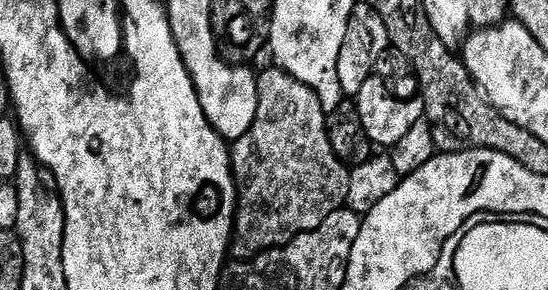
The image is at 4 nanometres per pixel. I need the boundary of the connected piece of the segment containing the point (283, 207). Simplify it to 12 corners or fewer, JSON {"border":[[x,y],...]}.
{"border":[[284,70],[230,147],[232,259],[344,209],[329,114]]}

